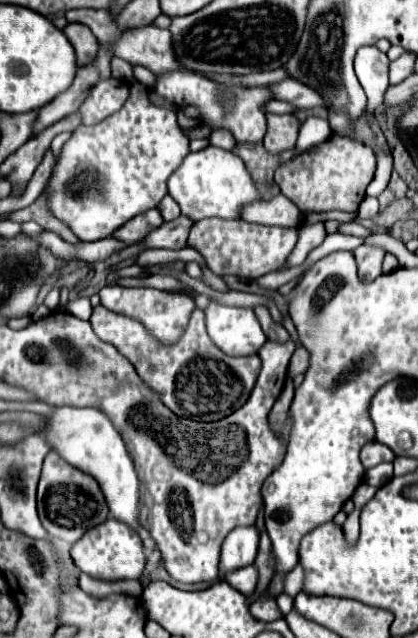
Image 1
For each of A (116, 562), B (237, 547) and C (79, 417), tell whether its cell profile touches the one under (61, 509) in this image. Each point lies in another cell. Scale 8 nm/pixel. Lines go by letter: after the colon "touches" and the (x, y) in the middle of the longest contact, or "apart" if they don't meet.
A: touches (89, 530)
B: apart
C: touches (87, 473)

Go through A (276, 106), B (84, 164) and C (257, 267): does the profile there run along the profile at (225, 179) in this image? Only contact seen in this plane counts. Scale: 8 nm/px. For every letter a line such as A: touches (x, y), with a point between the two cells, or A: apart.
A: apart
B: touches (173, 172)
C: touches (218, 217)

